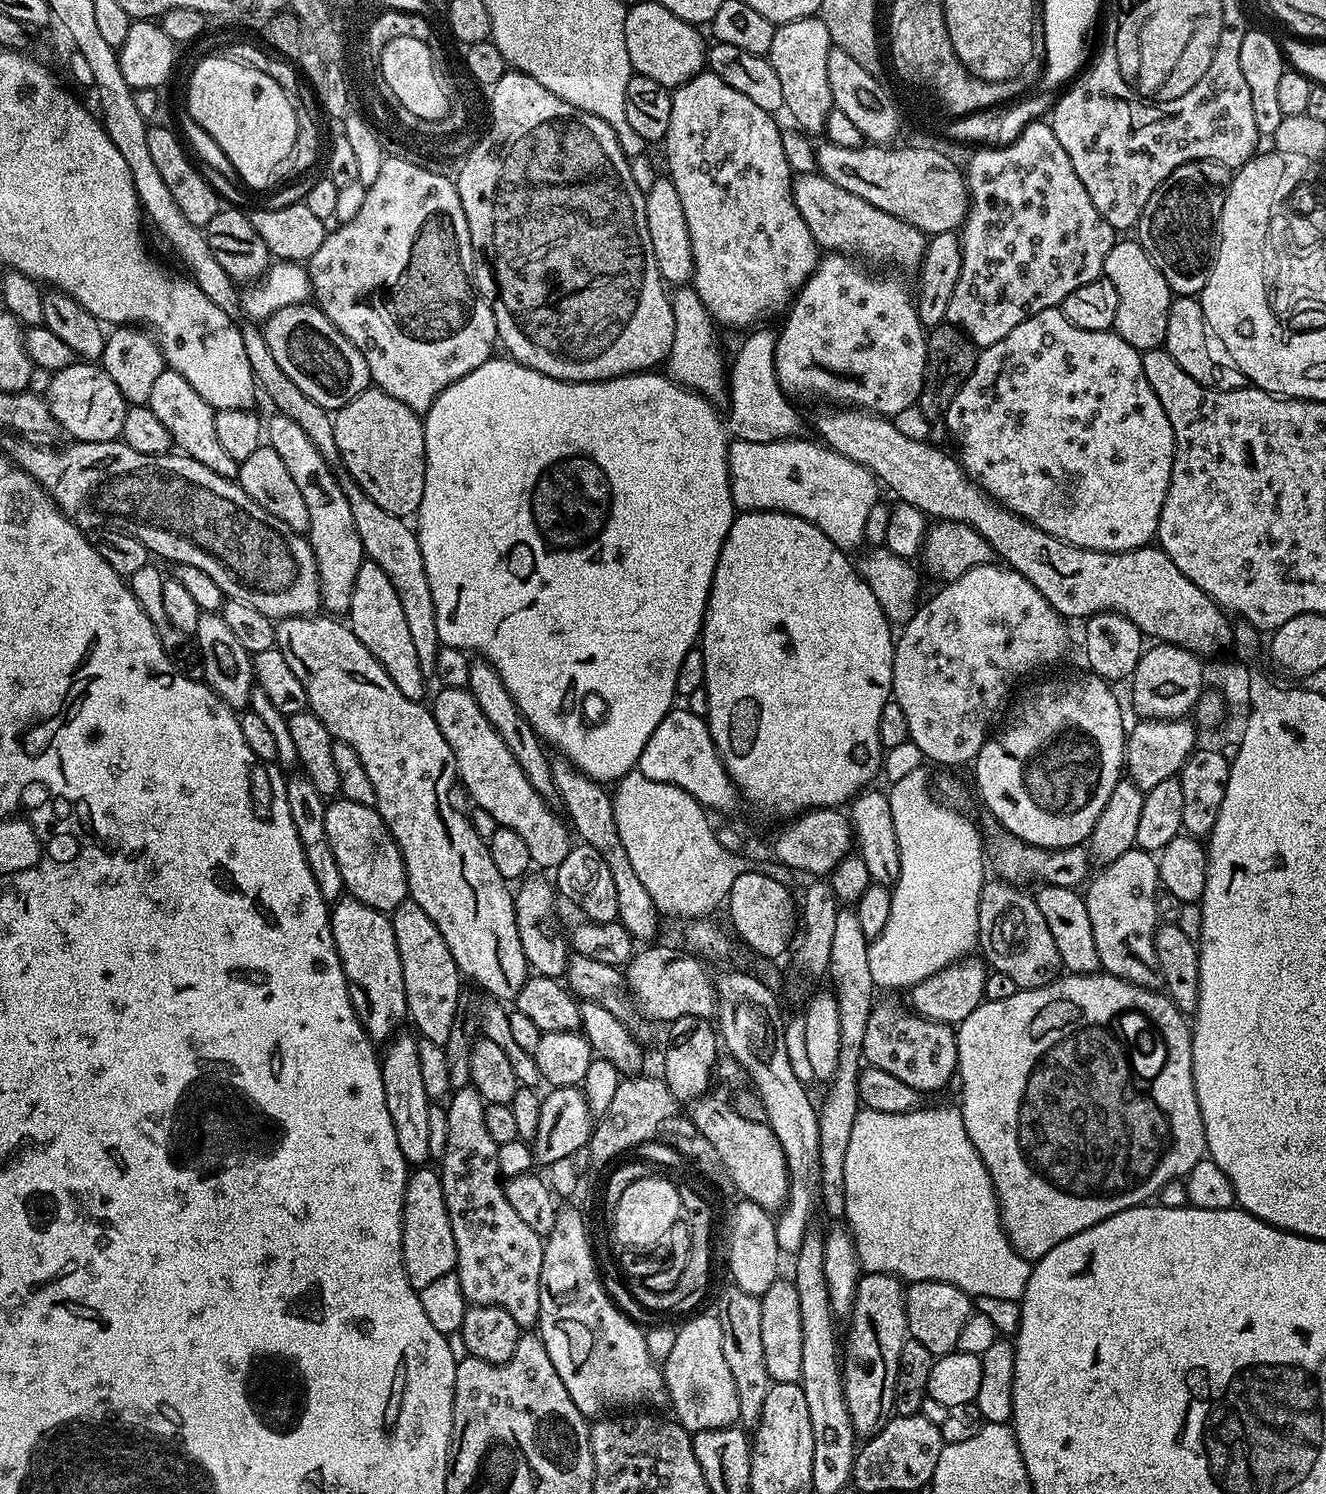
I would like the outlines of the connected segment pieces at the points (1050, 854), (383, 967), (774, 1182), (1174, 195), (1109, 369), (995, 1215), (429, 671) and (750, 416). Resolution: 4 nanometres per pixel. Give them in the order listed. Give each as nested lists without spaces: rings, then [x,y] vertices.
[[[984,814],[984,817],[978,820],[978,824],[986,837],[986,860],[991,871],[993,868],[996,871],[993,873],[999,879],[1007,880],[1009,884],[1049,884],[1079,889],[1089,879],[1088,867],[1093,867],[1094,861],[1084,844],[1075,844],[1069,848],[1039,848],[1010,834],[1002,825],[997,824],[991,814]]]
[[[345,895],[331,905],[330,915],[338,958],[342,962],[356,1017],[372,1041],[391,1041],[401,1031],[400,1023],[407,1021],[409,1015],[402,962],[389,913],[374,910],[366,906],[366,902]]]
[[[705,1094],[691,1101],[690,1115],[694,1126],[714,1142],[714,1150],[718,1150],[736,1192],[743,1199],[753,1200],[769,1210],[783,1208],[784,1201],[788,1199],[788,1163],[778,1138],[774,1138],[767,1123],[759,1124],[744,1118],[731,1103],[712,1095]]]
[[[1195,160],[1186,162],[1170,174],[1150,194],[1150,202],[1142,210],[1140,220],[1134,229],[1135,239],[1139,240],[1140,245],[1150,254],[1154,266],[1162,270],[1166,282],[1171,286],[1176,296],[1196,296],[1206,286],[1208,281],[1208,269],[1212,263],[1214,255],[1214,237],[1218,232],[1218,221],[1222,214],[1222,202],[1226,202],[1226,190],[1232,180],[1232,172],[1226,166],[1222,166],[1213,160]]]
[[[1047,308],[1026,318],[1026,322],[1018,322],[1018,326],[1014,326],[1014,330],[1010,330],[1010,334],[1002,338],[1002,342],[994,342],[994,346],[983,351],[984,360],[976,360],[970,378],[966,378],[962,390],[954,394],[954,402],[950,402],[948,413],[942,417],[942,424],[948,427],[949,434],[960,447],[958,459],[967,476],[987,496],[997,500],[1003,508],[1009,508],[1015,516],[1021,516],[1026,522],[1038,526],[1038,530],[1079,548],[1099,552],[1125,552],[1151,545],[1156,535],[1158,518],[1162,514],[1162,502],[1166,502],[1176,447],[1170,418],[1166,418],[1162,402],[1158,402],[1154,390],[1150,390],[1150,382],[1146,382],[1141,349],[1130,346],[1130,342],[1122,339],[1115,330],[1082,330],[1082,326],[1074,326],[1074,322],[1065,318],[1059,308]]]
[[[921,1106],[902,1114],[882,1114],[878,1110],[864,1108],[854,1118],[854,1131],[850,1134],[850,1143],[846,1149],[846,1210],[843,1219],[852,1234],[852,1240],[858,1250],[860,1266],[864,1272],[885,1272],[891,1276],[899,1276],[901,1281],[915,1282],[918,1280],[933,1280],[946,1282],[958,1290],[962,1290],[969,1298],[985,1296],[988,1300],[1019,1301],[1026,1290],[1026,1282],[1032,1273],[1032,1264],[1022,1254],[1012,1248],[1008,1236],[1004,1233],[1004,1222],[1000,1204],[996,1201],[996,1188],[992,1185],[990,1174],[978,1154],[974,1150],[974,1142],[970,1142],[970,1134],[966,1134],[964,1119],[959,1107],[927,1108]]]
[[[341,475],[340,485],[346,494],[346,502],[350,502],[350,514],[354,517],[354,526],[358,526],[358,538],[362,538],[365,557],[382,566],[382,570],[386,570],[386,578],[394,582],[394,590],[398,590],[398,602],[402,602],[406,627],[410,629],[414,651],[418,653],[418,666],[422,666],[425,678],[435,677],[436,659],[442,641],[438,638],[438,618],[434,618],[430,581],[426,579],[426,566],[422,563],[422,546],[418,546],[413,525],[405,517],[390,514],[390,510],[382,510],[382,506],[378,506],[370,494],[362,491],[351,476]]]
[[[764,326],[749,331],[736,358],[730,364],[728,374],[728,399],[730,398],[730,414],[726,416],[727,431],[737,440],[748,442],[774,442],[776,440],[801,439],[809,433],[797,410],[787,401],[787,395],[780,388],[776,374],[776,338],[777,333],[766,330]]]

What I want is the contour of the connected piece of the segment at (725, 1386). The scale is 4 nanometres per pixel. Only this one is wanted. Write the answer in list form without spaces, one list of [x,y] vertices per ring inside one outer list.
[[[715,1315],[696,1316],[679,1325],[674,1350],[662,1361],[662,1371],[675,1419],[687,1432],[730,1428],[739,1421],[738,1390],[734,1390],[734,1377],[722,1355],[722,1326]]]

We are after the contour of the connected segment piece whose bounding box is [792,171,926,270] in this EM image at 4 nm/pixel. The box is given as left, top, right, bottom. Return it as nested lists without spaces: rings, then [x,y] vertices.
[[[819,171],[797,175],[792,182],[792,197],[794,206],[798,206],[798,214],[802,214],[806,226],[810,226],[810,234],[814,234],[821,249],[832,254],[851,254],[864,262],[873,260],[876,264],[893,264],[896,268],[919,269],[926,236],[910,226],[910,222],[902,222],[894,218],[894,214],[870,206],[870,202],[858,198],[858,194],[834,186],[834,182]]]

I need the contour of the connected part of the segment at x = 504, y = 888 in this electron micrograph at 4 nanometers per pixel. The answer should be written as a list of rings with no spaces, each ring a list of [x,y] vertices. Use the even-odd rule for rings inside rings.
[[[328,614],[285,616],[276,624],[275,647],[279,648],[290,665],[290,670],[294,670],[295,676],[301,680],[302,687],[306,690],[310,711],[324,723],[326,730],[330,730],[333,740],[341,740],[346,742],[346,746],[354,746],[362,766],[366,766],[366,774],[369,775],[370,782],[374,785],[376,812],[386,822],[386,826],[390,830],[394,842],[400,847],[400,853],[404,859],[409,897],[414,902],[418,902],[418,906],[422,906],[422,910],[426,910],[430,922],[434,922],[434,926],[438,926],[438,934],[442,934],[442,938],[446,938],[446,946],[450,946],[450,954],[458,966],[461,977],[468,979],[469,976],[470,979],[476,980],[477,986],[475,985],[475,987],[477,989],[485,988],[492,995],[489,997],[495,998],[497,1001],[515,1001],[526,986],[530,969],[526,962],[526,954],[522,954],[522,938],[518,938],[514,892],[509,881],[504,880],[502,874],[498,874],[498,870],[494,867],[494,858],[490,858],[490,850],[485,837],[483,835],[480,837],[476,833],[475,826],[452,805],[452,783],[457,783],[458,780],[456,755],[454,750],[450,750],[450,742],[446,742],[446,738],[442,738],[442,730],[438,730],[438,722],[434,722],[431,707],[425,706],[419,700],[406,698],[406,694],[402,694],[402,690],[398,690],[398,686],[394,686],[394,682],[390,682],[390,674],[386,674],[386,670],[382,670],[382,666],[372,657],[370,650],[366,650],[366,646],[362,646],[362,642],[358,642],[358,638],[343,619],[333,618]]]

